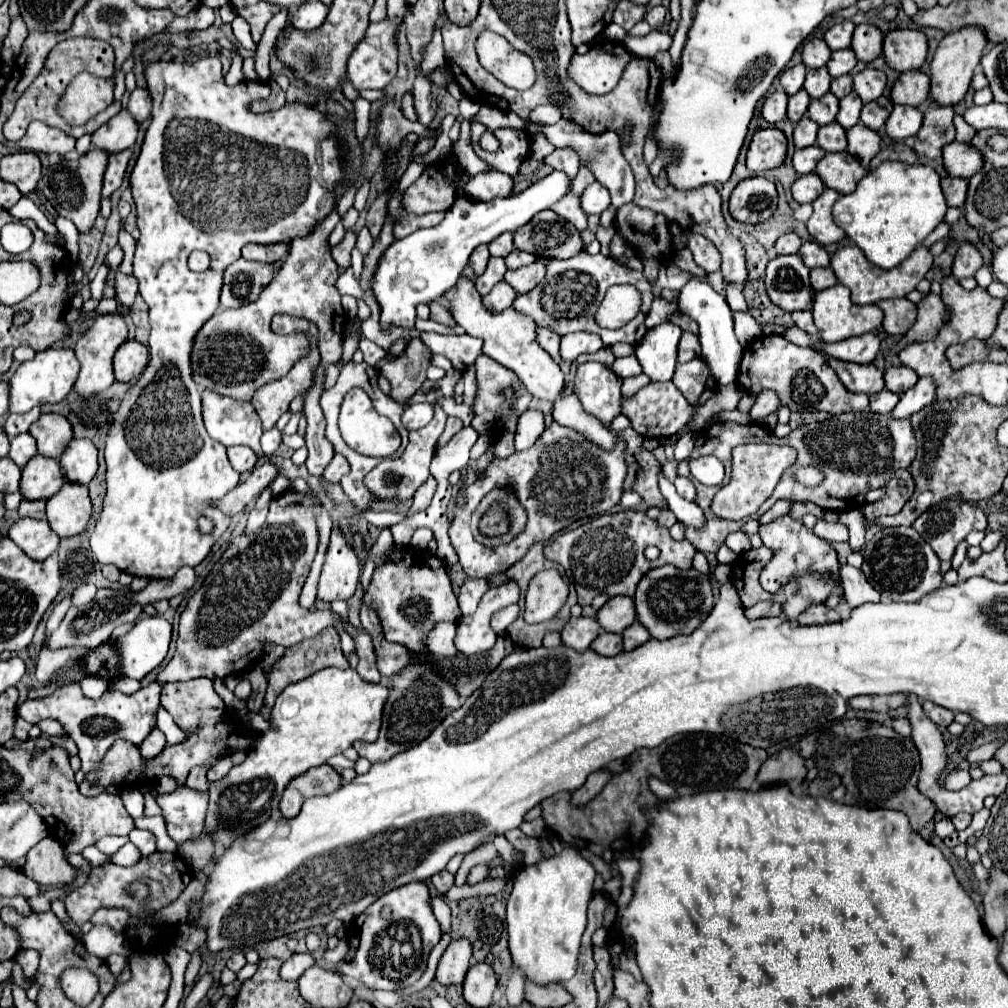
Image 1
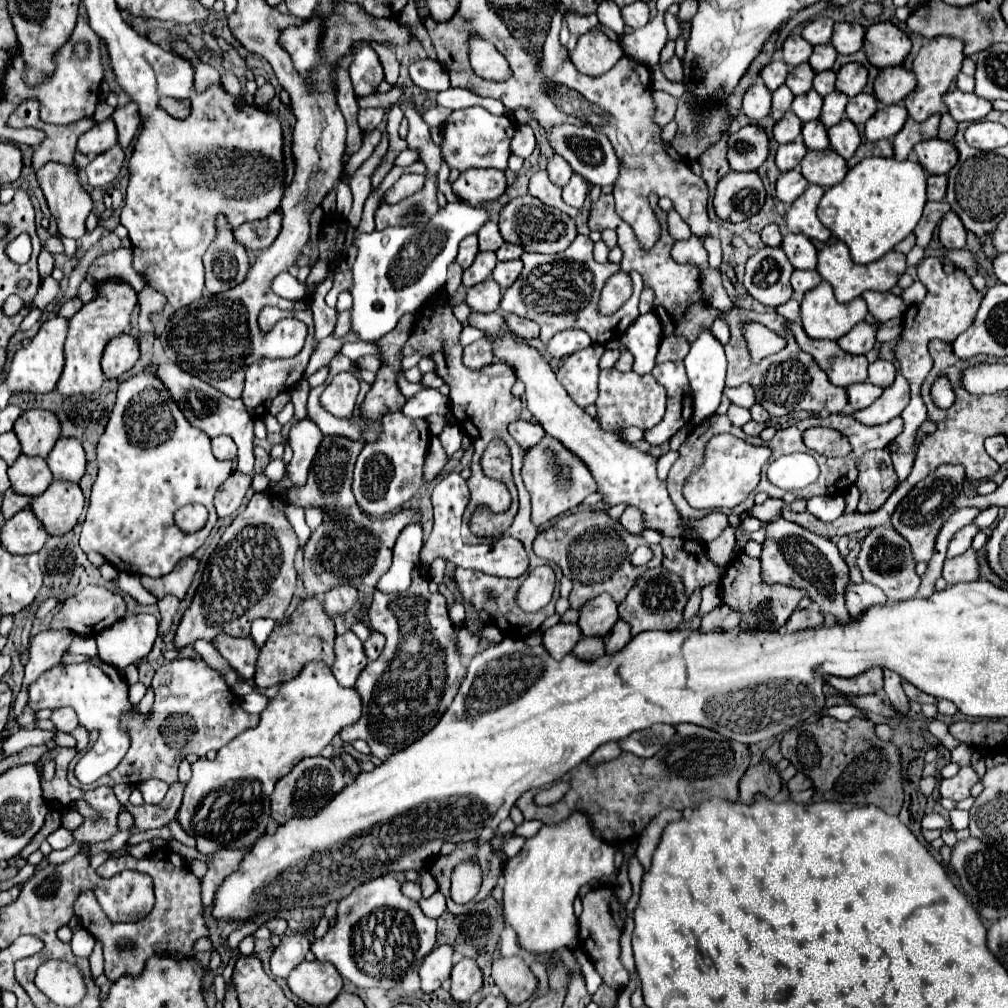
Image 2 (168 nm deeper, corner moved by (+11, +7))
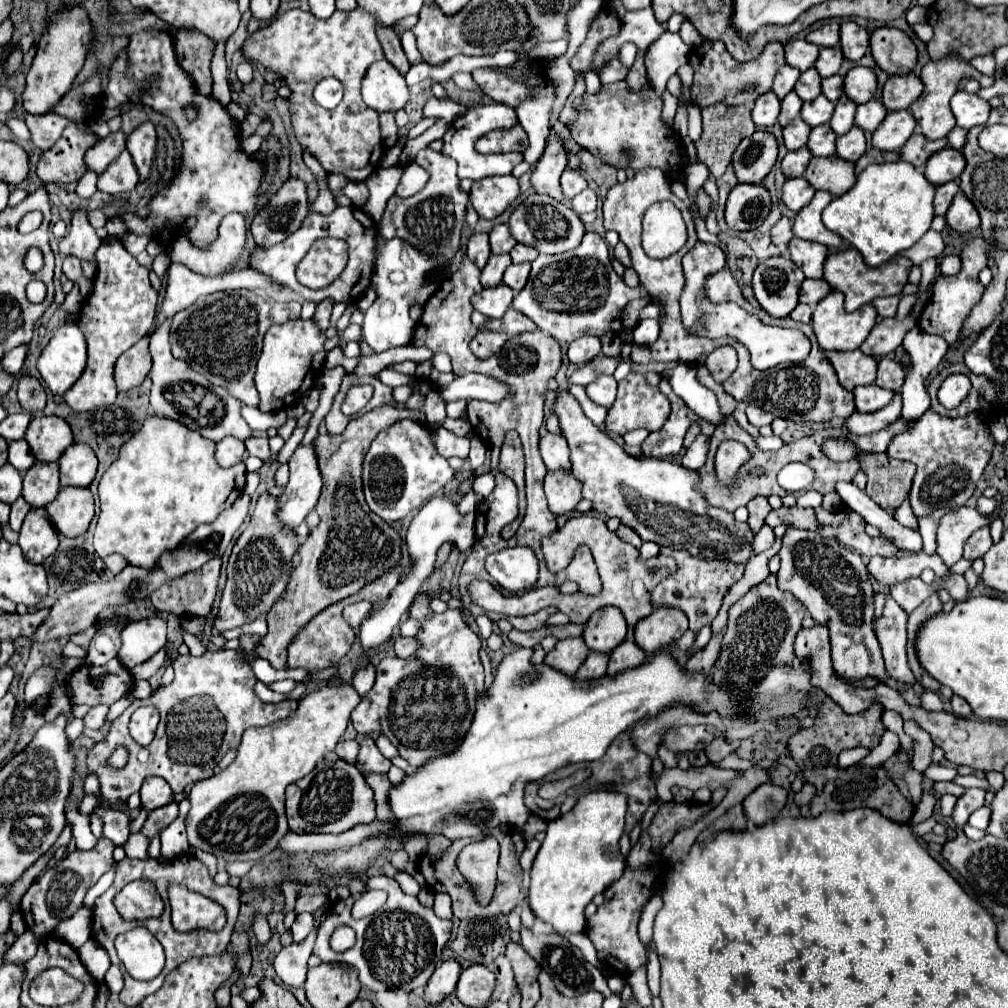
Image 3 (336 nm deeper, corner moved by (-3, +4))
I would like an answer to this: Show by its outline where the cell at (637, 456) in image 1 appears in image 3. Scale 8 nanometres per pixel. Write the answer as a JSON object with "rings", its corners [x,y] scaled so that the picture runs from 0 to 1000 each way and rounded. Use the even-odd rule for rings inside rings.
{"rings":[[[554,388],[548,406],[565,443],[567,467],[579,479],[577,493],[589,497],[589,503],[595,509],[615,513],[617,519],[631,525],[639,537],[649,537],[657,543],[679,545],[685,551],[722,549],[722,553],[732,559],[744,553],[746,527],[740,519],[732,519],[726,509],[704,503],[694,493],[688,485],[692,479],[690,467],[661,455],[633,455],[623,451],[605,432],[579,412],[575,400],[565,390]]]}

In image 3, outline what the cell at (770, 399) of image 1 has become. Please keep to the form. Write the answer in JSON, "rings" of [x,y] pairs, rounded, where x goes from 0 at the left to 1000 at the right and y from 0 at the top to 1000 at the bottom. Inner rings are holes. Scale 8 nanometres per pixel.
{"rings":[[[740,402],[740,412],[742,412],[742,418],[750,424],[756,424],[756,422],[764,422],[768,412],[764,408],[758,408],[758,406],[752,406],[750,402]]]}

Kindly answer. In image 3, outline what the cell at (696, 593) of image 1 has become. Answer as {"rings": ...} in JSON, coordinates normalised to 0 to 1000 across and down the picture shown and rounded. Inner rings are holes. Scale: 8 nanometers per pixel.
{"rings":[[[657,600],[631,618],[629,632],[631,638],[641,648],[651,648],[657,642],[671,638],[681,624],[683,624],[683,612],[675,604]]]}

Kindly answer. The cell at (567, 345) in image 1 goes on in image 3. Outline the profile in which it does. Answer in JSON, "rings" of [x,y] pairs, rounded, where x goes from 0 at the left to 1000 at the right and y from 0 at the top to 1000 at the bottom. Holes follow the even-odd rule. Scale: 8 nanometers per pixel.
{"rings":[[[575,334],[567,338],[567,342],[563,342],[562,346],[565,360],[571,360],[571,362],[579,362],[595,350],[597,350],[597,338],[593,334]]]}

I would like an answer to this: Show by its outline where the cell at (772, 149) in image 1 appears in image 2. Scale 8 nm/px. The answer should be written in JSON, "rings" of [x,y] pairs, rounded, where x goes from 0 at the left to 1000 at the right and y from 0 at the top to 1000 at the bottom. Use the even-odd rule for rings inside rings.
{"rings":[[[744,123],[722,137],[722,161],[730,171],[750,171],[762,157],[762,135],[758,127]]]}

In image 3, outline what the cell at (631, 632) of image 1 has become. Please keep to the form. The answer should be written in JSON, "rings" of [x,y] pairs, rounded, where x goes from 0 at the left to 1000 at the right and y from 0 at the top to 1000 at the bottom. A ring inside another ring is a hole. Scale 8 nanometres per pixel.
{"rings":[[[617,636],[607,648],[605,648],[605,660],[603,660],[603,670],[611,670],[619,664],[625,664],[625,662],[633,662],[637,660],[641,654],[641,648],[639,644],[635,644],[631,640],[631,636]]]}

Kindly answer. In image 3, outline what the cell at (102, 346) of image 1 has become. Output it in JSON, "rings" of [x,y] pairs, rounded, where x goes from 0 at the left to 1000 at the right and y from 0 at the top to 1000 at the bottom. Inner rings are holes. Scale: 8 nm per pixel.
{"rings":[[[105,235],[101,239],[95,249],[95,259],[97,271],[93,277],[93,289],[83,297],[77,314],[77,324],[87,340],[87,360],[81,374],[67,390],[63,390],[65,400],[73,408],[99,406],[115,398],[117,388],[113,380],[113,358],[149,328],[155,314],[157,291],[149,285],[147,267],[137,263],[115,235]]]}

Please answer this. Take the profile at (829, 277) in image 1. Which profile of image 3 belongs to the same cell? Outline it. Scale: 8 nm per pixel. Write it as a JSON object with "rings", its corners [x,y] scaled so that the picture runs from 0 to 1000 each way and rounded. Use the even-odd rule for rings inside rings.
{"rings":[[[800,277],[796,281],[794,289],[794,301],[810,303],[813,297],[817,297],[823,291],[823,283],[817,277]]]}

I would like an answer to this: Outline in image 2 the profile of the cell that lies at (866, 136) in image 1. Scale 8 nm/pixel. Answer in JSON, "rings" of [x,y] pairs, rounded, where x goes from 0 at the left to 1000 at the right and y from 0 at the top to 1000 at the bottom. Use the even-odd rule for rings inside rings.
{"rings":[[[835,119],[829,125],[825,125],[821,129],[821,137],[823,137],[823,145],[827,151],[831,151],[835,157],[843,157],[851,143],[853,143],[853,133],[851,127],[843,121],[843,119]]]}

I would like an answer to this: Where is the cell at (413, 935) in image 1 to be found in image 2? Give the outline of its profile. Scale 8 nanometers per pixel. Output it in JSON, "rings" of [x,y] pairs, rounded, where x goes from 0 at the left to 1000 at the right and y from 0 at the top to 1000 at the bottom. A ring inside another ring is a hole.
{"rings":[[[387,867],[371,871],[351,881],[347,889],[335,895],[333,909],[335,915],[323,925],[321,931],[312,933],[308,937],[308,942],[312,944],[313,952],[329,954],[335,960],[335,964],[355,980],[369,980],[369,978],[391,980],[407,962],[413,962],[419,956],[421,948],[429,942],[433,935],[433,913],[425,911],[417,903],[415,895],[401,889],[397,885],[397,875]]]}

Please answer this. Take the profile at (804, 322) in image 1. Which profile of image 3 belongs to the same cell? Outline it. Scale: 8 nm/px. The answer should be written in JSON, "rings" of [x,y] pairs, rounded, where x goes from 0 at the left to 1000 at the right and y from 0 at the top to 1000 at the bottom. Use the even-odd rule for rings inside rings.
{"rings":[[[794,301],[786,311],[784,311],[784,314],[788,316],[788,318],[796,318],[796,320],[804,320],[804,316],[806,316],[806,305],[804,303],[798,303],[798,301]]]}

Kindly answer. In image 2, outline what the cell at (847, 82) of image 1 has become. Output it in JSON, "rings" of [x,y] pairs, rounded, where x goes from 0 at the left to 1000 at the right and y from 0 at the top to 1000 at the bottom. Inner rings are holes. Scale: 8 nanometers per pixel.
{"rings":[[[819,69],[819,71],[813,71],[808,75],[808,83],[806,87],[813,93],[813,95],[819,95],[823,91],[827,91],[827,81],[829,81],[829,73],[825,69]]]}

